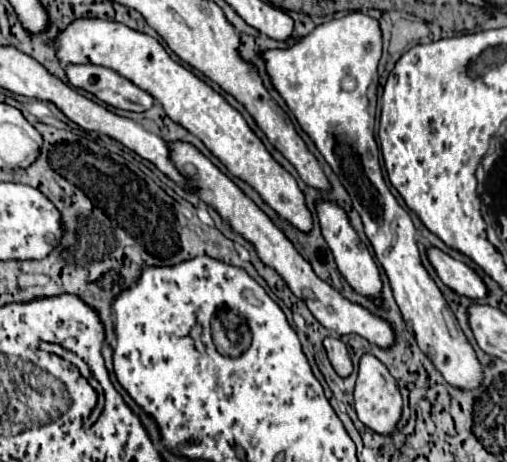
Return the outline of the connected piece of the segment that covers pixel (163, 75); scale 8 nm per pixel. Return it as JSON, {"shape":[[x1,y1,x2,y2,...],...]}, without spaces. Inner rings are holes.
{"shape":[[77,18,65,26,53,40,55,54,61,64,99,64,111,68,149,92,167,112,167,116,197,136,209,152,237,178,255,188,267,206,271,206,281,218,291,222,299,232,311,232,313,218,305,206,303,192,295,178,279,166,265,150,263,142,253,134,243,116,231,108,221,94,209,84,199,80,193,72,169,58,165,48,151,36,131,30,121,22,109,22,101,18]]}

